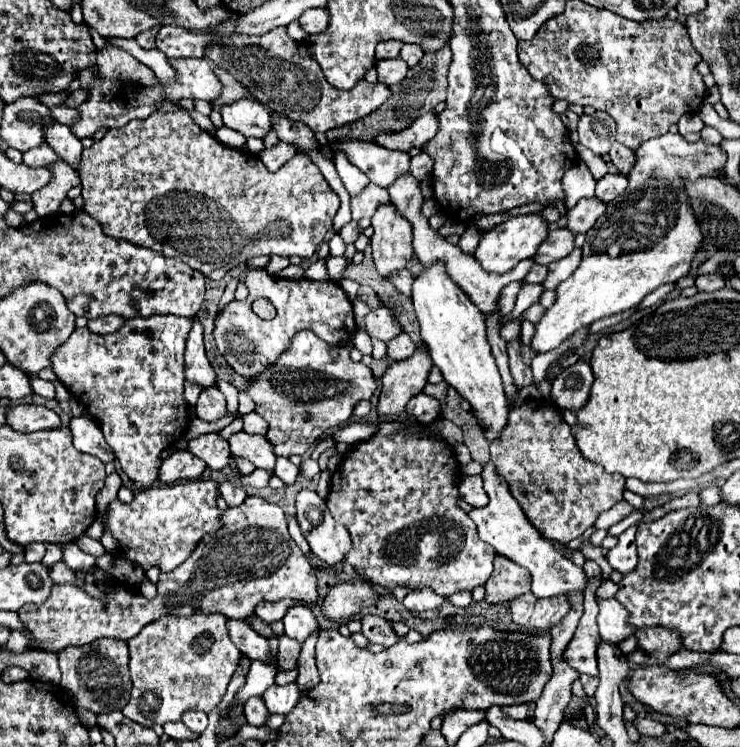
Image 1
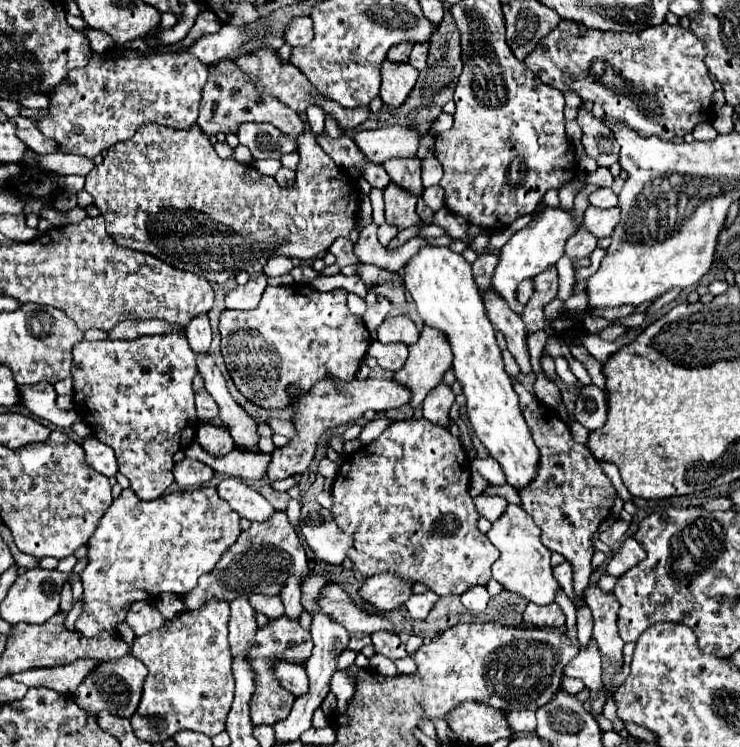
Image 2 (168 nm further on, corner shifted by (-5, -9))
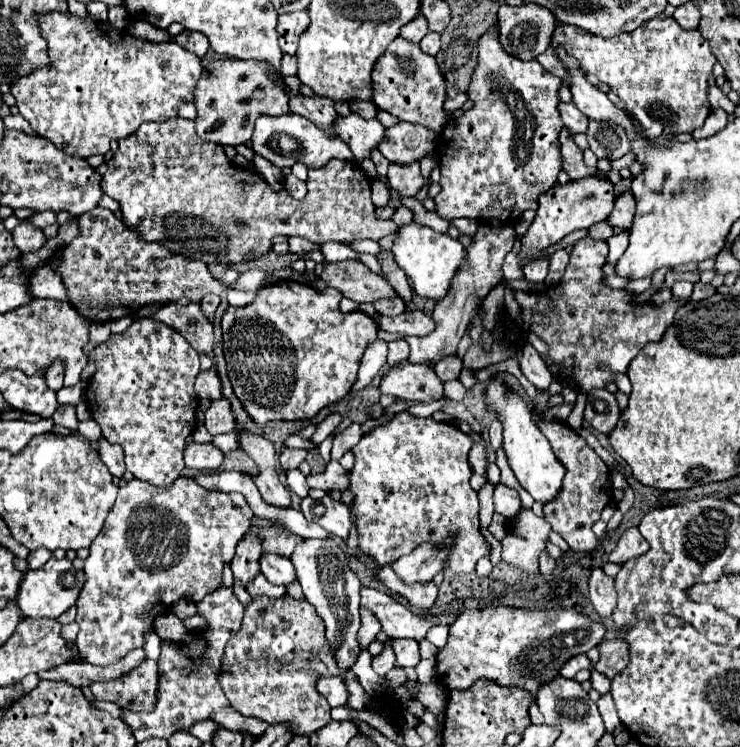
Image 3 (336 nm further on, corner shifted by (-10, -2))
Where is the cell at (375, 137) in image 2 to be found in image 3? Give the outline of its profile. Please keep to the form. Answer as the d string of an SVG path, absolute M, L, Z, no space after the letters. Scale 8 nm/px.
M349 114L345 118L339 116L335 130L339 138L343 138L343 142L347 142L347 146L351 148L357 164L371 158L371 152L377 150L385 134L385 126L379 124L379 120L365 120L357 114Z

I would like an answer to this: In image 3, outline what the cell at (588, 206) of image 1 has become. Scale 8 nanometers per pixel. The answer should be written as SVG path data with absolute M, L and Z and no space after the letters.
M623 192L615 198L613 210L607 218L607 222L617 230L629 230L635 216L635 198L629 192Z

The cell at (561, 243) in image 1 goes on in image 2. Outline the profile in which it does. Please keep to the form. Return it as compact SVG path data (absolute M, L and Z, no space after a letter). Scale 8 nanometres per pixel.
M580 229L576 235L572 235L566 243L566 255L570 257L590 257L590 253L598 247L598 239L586 231Z

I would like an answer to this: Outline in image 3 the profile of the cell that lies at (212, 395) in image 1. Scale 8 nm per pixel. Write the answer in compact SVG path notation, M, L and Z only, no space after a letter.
M209 368L197 376L195 392L199 398L207 398L207 400L219 400L223 396L221 394L221 380L217 378L215 368Z

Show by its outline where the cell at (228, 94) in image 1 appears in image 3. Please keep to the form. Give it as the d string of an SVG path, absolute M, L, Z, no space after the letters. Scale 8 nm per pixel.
M211 58L203 62L205 70L195 86L199 138L215 144L245 144L251 140L253 124L259 116L283 116L289 110L289 98L279 82L271 82L267 62L243 62L239 58Z

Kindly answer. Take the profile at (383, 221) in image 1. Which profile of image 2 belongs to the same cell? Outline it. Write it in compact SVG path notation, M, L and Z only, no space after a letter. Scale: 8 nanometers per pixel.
M390 183L384 189L384 203L386 203L386 223L396 225L398 229L408 229L420 221L416 213L416 197L402 189L396 183Z

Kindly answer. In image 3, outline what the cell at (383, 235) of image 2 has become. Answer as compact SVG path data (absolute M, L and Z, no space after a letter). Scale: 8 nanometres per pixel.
M399 206L397 210L395 210L395 214L393 214L393 218L391 218L399 228L401 226L405 226L405 224L411 224L413 222L413 212L409 210L409 208L405 208L405 206Z

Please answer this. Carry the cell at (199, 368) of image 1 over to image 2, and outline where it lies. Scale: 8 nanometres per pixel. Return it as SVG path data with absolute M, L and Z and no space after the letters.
M198 315L194 317L194 321L190 321L190 325L186 327L188 333L188 343L196 353L208 351L210 349L210 341L212 341L212 329L208 323L208 315Z

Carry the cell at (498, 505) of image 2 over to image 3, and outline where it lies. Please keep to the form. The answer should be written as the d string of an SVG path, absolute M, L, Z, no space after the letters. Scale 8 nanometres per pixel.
M499 484L495 488L495 512L503 514L505 518L513 518L521 510L521 498L513 488Z

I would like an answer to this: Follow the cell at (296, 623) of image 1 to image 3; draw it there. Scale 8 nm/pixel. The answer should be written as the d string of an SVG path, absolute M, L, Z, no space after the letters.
M263 554L259 562L261 562L263 576L273 584L289 586L297 580L295 578L295 566L289 558L283 558L283 556L277 556L277 554Z

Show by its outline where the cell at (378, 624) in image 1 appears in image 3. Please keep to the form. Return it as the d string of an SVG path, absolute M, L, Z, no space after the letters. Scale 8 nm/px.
M389 640L399 666L417 666L419 658L419 648L415 640Z

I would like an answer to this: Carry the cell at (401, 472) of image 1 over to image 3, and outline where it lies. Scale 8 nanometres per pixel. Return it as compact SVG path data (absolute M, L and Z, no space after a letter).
M399 412L389 424L365 434L357 446L353 446L355 466L349 472L349 490L355 494L353 504L349 504L357 522L359 550L379 562L381 566L395 562L403 554L415 550L425 542L443 546L445 540L453 540L449 548L449 558L445 558L445 568L455 574L469 574L475 564L491 554L491 544L479 532L479 498L469 486L471 466L469 450L473 440L461 432L455 424L437 422L433 418L417 418L407 412Z

